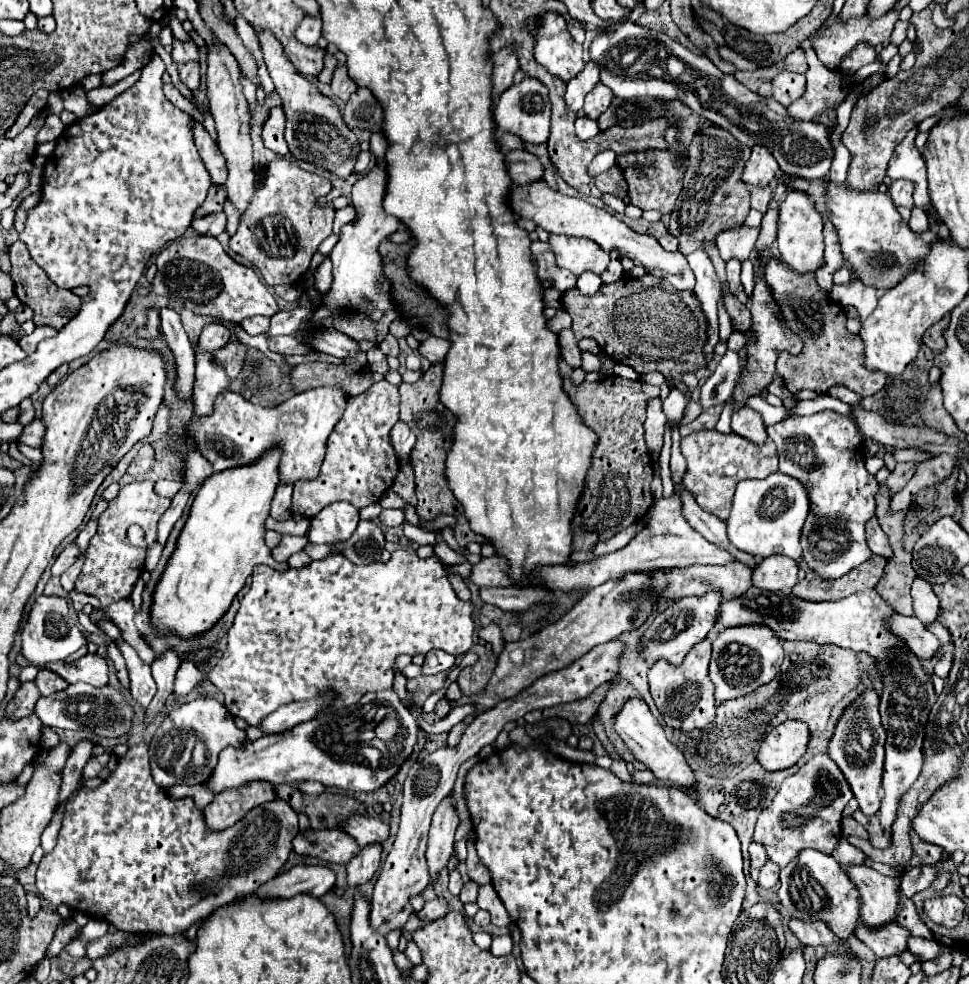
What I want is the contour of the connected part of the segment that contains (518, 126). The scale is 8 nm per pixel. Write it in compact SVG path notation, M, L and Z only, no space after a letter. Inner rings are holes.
M526 77L522 79L524 83L518 83L514 87L508 89L508 93L504 91L498 97L498 103L494 105L494 119L496 125L508 133L518 135L524 143L532 143L532 145L540 145L548 139L550 133L550 109L552 103L548 99L548 89L544 83L540 83L534 77Z

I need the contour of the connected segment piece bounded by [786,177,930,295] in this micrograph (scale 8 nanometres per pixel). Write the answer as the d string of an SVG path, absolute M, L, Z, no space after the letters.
M790 177L786 185L812 197L818 213L822 217L828 217L834 229L838 231L844 261L854 271L852 277L876 287L878 295L884 295L886 289L894 287L904 275L908 275L916 267L916 261L920 261L930 251L930 245L922 239L922 235L910 231L910 227L902 221L888 193L882 193L878 189L858 191L848 187L846 183L842 185L836 185L834 181L814 183L798 177Z

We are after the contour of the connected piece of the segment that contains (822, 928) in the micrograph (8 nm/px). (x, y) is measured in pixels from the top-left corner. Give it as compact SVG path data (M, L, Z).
M790 919L788 921L790 931L804 943L804 945L830 945L830 943L844 943L838 941L832 931L826 927L822 921L798 921Z

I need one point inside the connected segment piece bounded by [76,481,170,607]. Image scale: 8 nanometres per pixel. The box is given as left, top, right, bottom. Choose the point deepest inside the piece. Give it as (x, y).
(112, 565)

